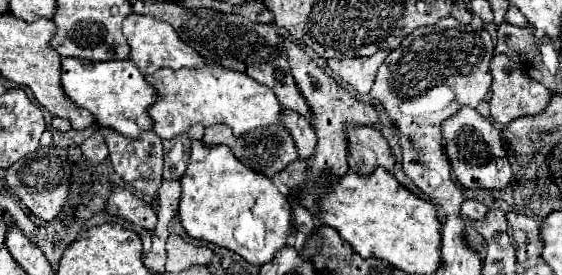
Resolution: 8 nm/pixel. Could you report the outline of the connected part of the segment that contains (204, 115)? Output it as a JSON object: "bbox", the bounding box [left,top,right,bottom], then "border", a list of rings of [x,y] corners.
{"bbox":[145,66,283,138],"border":[[[207,66],[207,68],[181,68],[181,70],[157,70],[153,76],[145,78],[157,92],[157,102],[149,108],[149,116],[155,126],[153,132],[161,138],[175,138],[185,134],[191,126],[203,124],[205,128],[215,124],[231,126],[233,134],[241,136],[255,128],[283,126],[281,122],[281,102],[269,86],[249,78],[243,72]]]}

